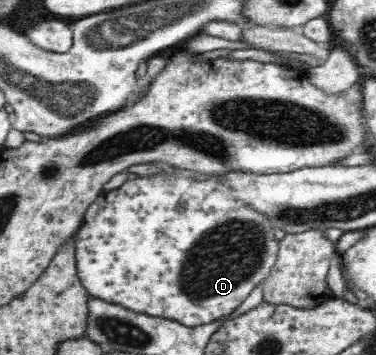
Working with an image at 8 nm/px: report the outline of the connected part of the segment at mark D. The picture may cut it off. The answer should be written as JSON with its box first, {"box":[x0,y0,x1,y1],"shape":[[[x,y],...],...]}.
{"box":[74,168,280,328],"shape":[[[174,168],[166,173],[160,173],[160,175],[128,180],[118,189],[104,191],[94,200],[93,204],[90,204],[74,240],[76,271],[80,282],[92,298],[120,305],[134,313],[178,321],[179,324],[193,328],[230,315],[252,293],[252,289],[270,275],[279,250],[280,240],[276,238],[275,230],[271,219],[266,217],[265,213],[257,211],[253,204],[246,203],[238,199],[237,195],[233,195],[229,184],[220,185],[218,182],[214,182],[214,179],[202,180],[197,175],[186,176]]]}

